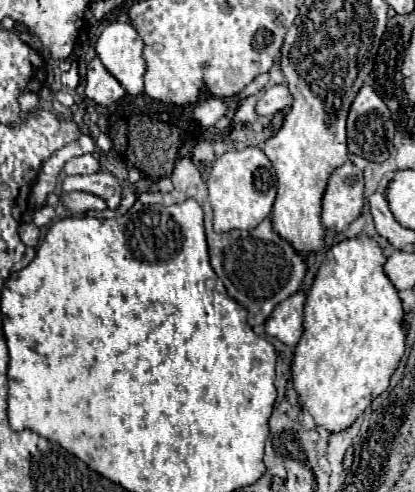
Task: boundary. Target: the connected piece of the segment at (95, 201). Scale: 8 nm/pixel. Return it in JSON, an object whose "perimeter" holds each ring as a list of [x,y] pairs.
{"perimeter":[[[74,191],[74,193],[66,193],[60,197],[64,209],[70,213],[70,215],[82,215],[86,211],[104,211],[106,209],[106,203],[92,195],[92,193],[80,193],[80,191]]]}

